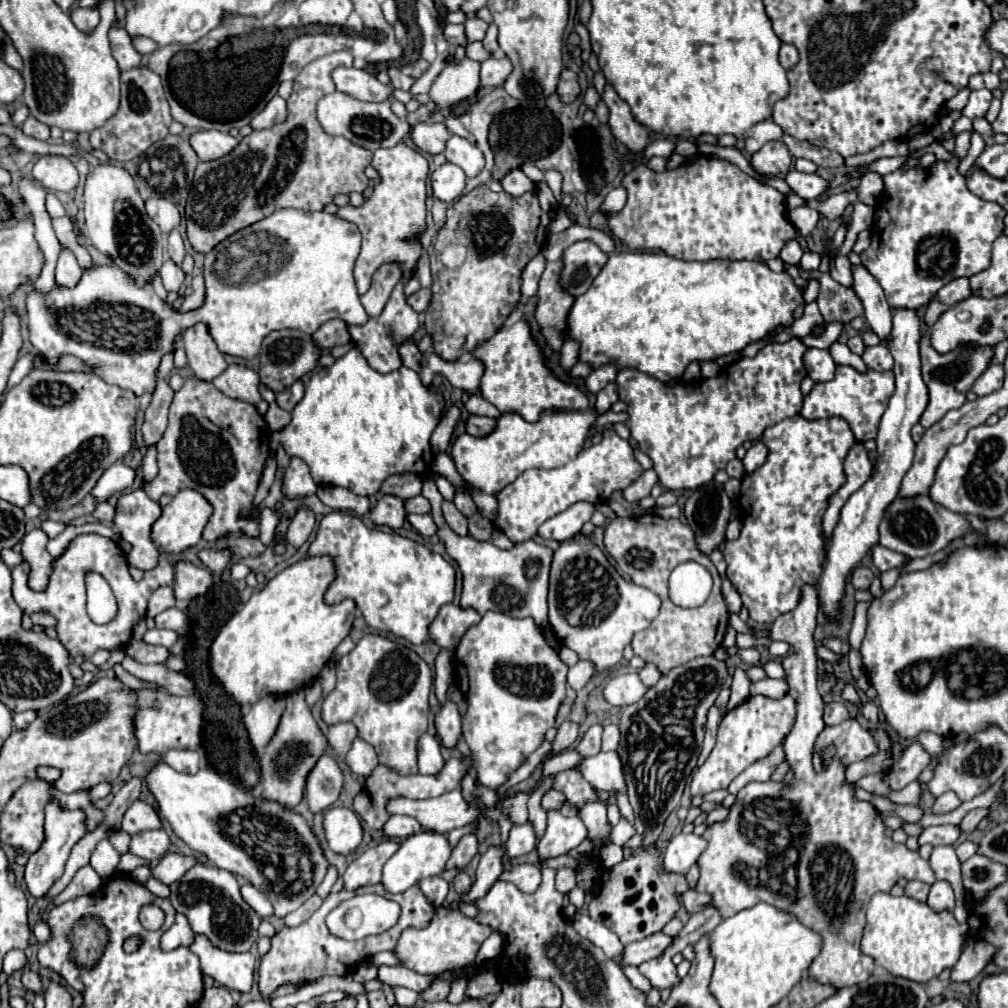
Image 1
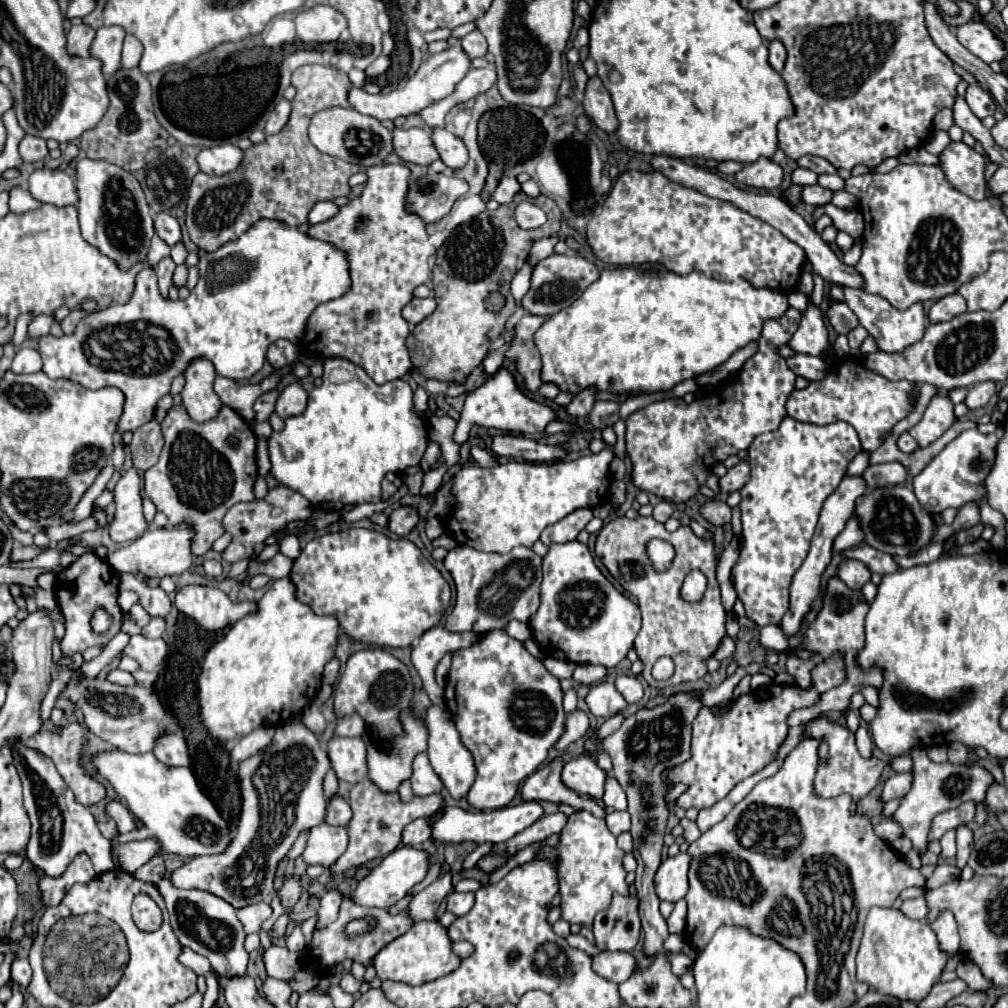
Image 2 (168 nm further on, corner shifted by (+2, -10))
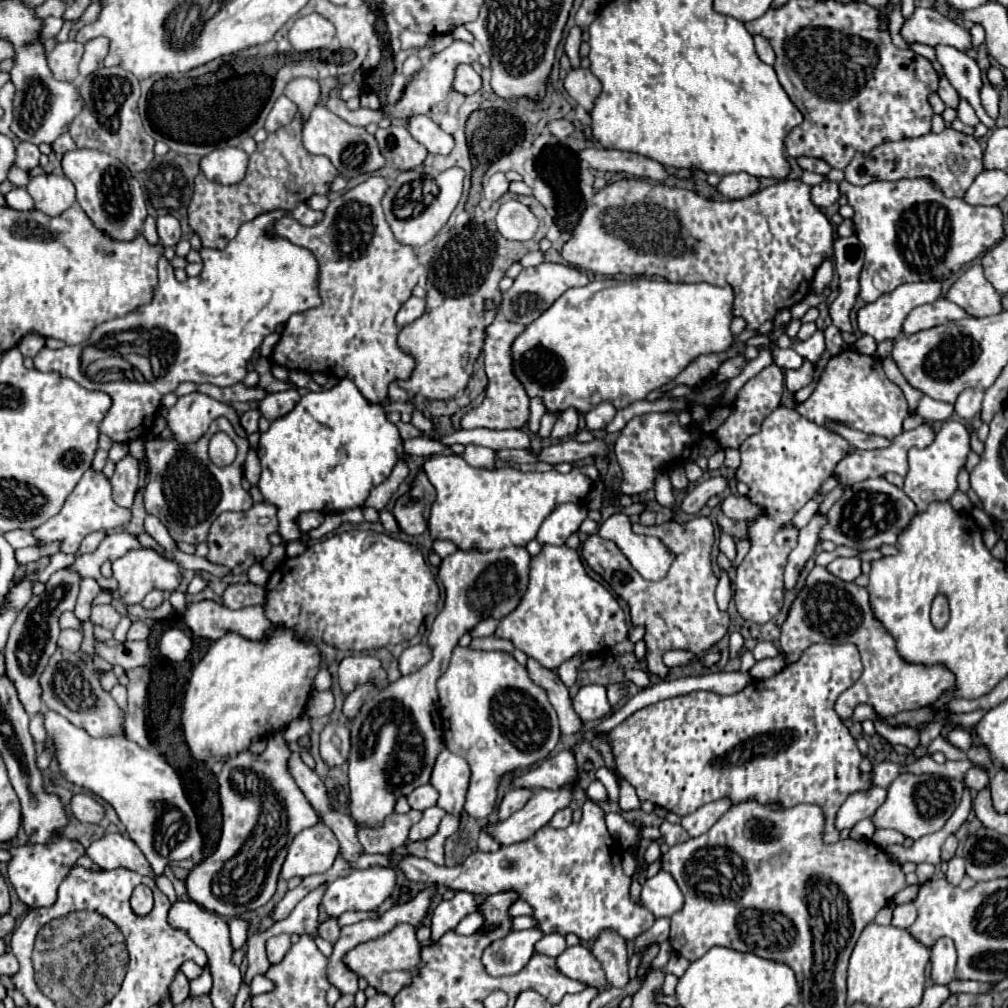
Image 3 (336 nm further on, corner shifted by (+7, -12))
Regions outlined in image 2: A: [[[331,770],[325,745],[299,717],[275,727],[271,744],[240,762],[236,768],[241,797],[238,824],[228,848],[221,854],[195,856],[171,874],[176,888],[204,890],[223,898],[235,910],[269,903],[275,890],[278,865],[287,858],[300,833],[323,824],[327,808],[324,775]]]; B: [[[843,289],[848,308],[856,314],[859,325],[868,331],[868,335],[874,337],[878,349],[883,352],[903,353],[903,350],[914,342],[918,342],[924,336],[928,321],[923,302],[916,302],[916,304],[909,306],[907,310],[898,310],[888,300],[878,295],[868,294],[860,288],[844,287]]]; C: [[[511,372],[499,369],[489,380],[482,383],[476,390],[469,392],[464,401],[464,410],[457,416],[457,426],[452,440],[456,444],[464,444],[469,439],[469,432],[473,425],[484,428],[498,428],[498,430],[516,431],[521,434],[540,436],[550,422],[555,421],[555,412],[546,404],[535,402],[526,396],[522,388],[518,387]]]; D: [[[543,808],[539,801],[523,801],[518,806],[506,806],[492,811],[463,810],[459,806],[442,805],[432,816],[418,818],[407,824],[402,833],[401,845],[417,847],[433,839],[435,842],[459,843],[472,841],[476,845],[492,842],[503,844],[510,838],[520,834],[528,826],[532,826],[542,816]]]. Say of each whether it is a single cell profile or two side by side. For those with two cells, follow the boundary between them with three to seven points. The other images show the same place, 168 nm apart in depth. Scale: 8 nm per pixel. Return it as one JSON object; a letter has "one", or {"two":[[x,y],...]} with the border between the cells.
{"A":"one","B":"one","C":"one","D":{"two":[[445,806],[440,816],[431,825],[432,838]]}}

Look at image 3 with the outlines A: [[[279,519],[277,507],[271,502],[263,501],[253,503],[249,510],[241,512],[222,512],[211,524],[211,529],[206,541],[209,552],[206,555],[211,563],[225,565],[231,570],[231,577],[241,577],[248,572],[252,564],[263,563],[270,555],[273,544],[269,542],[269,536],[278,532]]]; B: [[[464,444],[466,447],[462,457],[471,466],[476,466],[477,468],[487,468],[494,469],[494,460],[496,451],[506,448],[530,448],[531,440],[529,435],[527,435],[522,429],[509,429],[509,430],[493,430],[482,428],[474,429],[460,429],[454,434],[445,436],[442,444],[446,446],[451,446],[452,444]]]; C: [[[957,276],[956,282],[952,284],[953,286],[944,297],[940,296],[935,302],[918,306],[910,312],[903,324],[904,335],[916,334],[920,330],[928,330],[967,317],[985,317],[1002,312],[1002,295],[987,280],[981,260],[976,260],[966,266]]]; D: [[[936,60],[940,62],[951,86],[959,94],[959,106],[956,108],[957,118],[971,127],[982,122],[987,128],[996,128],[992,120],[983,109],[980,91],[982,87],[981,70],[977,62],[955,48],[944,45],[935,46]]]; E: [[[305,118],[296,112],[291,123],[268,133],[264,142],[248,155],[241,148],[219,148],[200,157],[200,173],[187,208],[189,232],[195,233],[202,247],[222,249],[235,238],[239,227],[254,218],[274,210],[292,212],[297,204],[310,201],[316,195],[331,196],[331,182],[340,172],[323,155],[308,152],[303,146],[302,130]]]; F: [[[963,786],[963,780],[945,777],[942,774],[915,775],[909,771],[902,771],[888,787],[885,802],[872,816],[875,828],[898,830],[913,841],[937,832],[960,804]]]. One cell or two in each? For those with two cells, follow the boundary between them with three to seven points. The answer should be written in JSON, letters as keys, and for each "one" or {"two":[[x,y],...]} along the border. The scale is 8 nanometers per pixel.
{"A":"one","B":{"two":[[465,446],[468,443],[477,443],[490,447],[495,451]]},"C":{"two":[[943,297],[956,303],[970,316]]},"D":{"two":[[960,99],[964,99],[971,106],[980,121]]},"E":{"two":[[248,155],[244,176],[236,183],[221,184],[208,179],[200,173]]},"F":"one"}

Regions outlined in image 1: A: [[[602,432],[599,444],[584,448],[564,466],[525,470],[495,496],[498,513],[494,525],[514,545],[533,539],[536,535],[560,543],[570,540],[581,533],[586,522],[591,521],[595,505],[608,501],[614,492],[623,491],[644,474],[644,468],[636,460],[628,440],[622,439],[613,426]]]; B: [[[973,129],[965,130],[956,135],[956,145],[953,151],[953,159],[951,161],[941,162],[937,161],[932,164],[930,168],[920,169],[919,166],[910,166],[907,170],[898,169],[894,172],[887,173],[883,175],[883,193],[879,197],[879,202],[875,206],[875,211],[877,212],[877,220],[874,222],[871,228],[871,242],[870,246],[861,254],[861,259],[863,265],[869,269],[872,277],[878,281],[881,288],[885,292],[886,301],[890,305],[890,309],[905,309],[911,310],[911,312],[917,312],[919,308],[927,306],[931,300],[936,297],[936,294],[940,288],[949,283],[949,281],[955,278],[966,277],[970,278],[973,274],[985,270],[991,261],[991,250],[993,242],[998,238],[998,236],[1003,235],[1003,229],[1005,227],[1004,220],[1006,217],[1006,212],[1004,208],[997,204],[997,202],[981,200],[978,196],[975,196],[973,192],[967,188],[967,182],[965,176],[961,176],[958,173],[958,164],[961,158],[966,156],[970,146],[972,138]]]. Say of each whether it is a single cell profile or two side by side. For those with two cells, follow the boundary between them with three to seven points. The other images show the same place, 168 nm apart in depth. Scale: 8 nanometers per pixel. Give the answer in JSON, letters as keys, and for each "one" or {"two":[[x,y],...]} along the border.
{"A":{"two":[[594,505],[584,500],[572,503],[546,519],[537,528],[537,534]]},"B":"one"}

